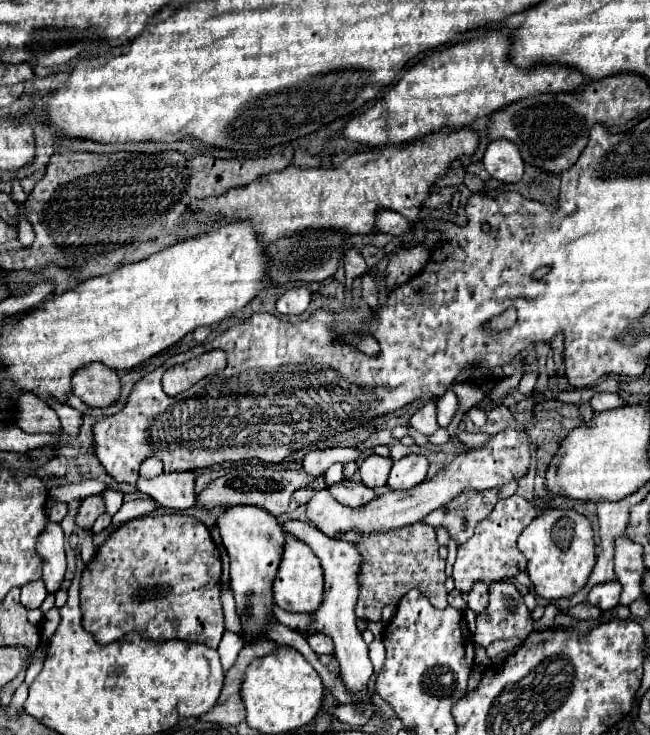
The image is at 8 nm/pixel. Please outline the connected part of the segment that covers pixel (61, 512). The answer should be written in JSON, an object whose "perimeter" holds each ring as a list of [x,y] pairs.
{"perimeter":[[[54,503],[48,511],[48,519],[54,521],[54,523],[60,523],[64,517],[66,517],[68,509],[66,509],[66,503]]]}

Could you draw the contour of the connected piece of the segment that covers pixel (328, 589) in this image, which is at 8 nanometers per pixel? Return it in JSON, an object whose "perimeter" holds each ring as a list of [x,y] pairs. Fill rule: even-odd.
{"perimeter":[[[286,521],[284,525],[286,525],[286,529],[288,529],[288,533],[292,537],[298,537],[298,539],[302,539],[304,543],[308,543],[312,547],[312,551],[320,559],[320,565],[322,565],[322,571],[324,571],[324,595],[322,595],[322,603],[312,613],[312,623],[308,625],[306,635],[324,633],[324,635],[328,635],[328,637],[334,639],[334,645],[336,645],[336,653],[334,655],[338,659],[340,675],[342,675],[346,687],[350,691],[358,693],[356,703],[366,701],[368,699],[368,679],[374,673],[374,667],[372,667],[372,661],[368,657],[368,645],[364,643],[360,631],[356,629],[356,615],[354,615],[354,607],[356,607],[356,599],[358,599],[358,591],[360,591],[358,589],[360,553],[354,547],[354,543],[326,537],[316,527],[312,527],[310,523]]]}

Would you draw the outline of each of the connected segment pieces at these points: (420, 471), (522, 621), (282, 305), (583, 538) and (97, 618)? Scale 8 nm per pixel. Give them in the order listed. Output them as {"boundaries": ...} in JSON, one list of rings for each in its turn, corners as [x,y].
{"boundaries":[[[[410,453],[406,457],[402,457],[400,461],[396,461],[392,465],[390,471],[390,479],[388,479],[388,487],[398,491],[398,489],[410,489],[416,487],[418,483],[422,483],[426,479],[428,473],[428,461],[424,455],[416,455]]],[[[510,581],[490,585],[490,603],[484,615],[476,617],[476,645],[488,647],[496,639],[526,639],[534,621],[524,605],[522,593]]],[[[294,287],[278,299],[276,311],[282,315],[302,315],[308,309],[310,299],[312,299],[312,295],[306,287]]],[[[548,509],[540,513],[518,537],[518,549],[528,559],[526,571],[536,595],[550,601],[572,597],[586,585],[596,561],[594,547],[596,543],[590,521],[574,509]]],[[[156,513],[130,519],[100,545],[94,559],[82,569],[82,627],[88,633],[98,635],[100,645],[112,643],[130,631],[138,631],[142,637],[154,641],[182,639],[216,649],[224,633],[220,573],[220,553],[210,537],[210,531],[194,517],[180,513]]]]}

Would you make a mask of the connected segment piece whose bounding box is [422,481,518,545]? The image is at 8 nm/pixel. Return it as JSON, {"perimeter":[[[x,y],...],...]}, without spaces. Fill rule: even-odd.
{"perimeter":[[[510,481],[510,483],[502,485],[502,487],[482,491],[482,493],[466,491],[458,499],[448,503],[446,507],[426,515],[422,519],[422,523],[430,525],[434,529],[446,527],[450,537],[456,541],[456,545],[460,545],[460,543],[468,541],[474,535],[476,525],[490,515],[494,505],[500,499],[514,495],[516,489],[518,489],[518,481]]]}

